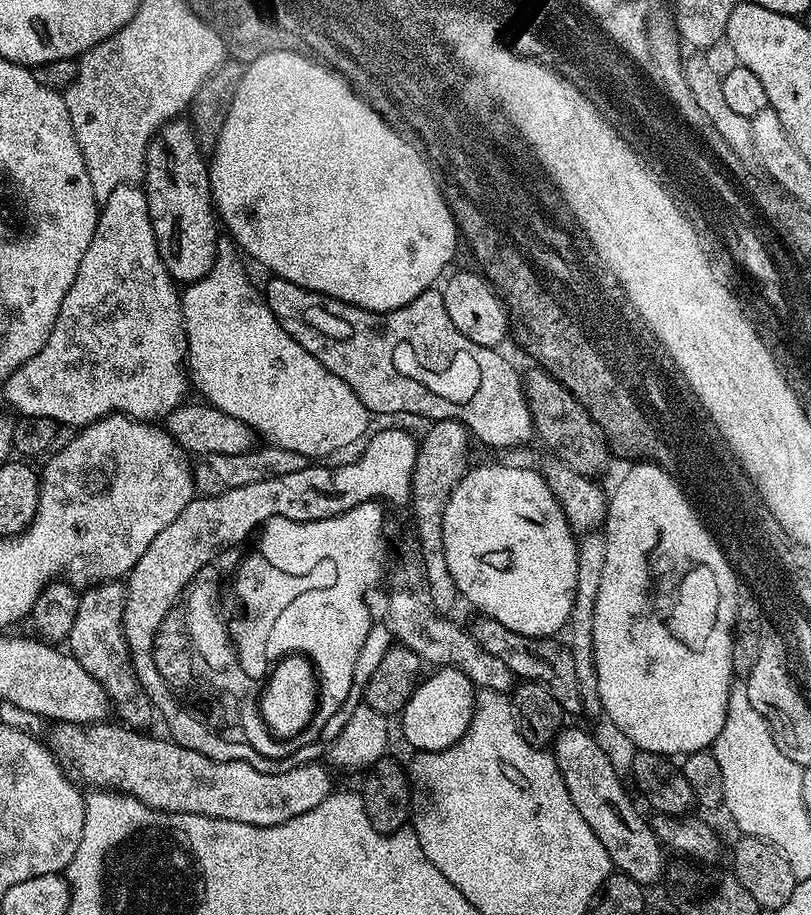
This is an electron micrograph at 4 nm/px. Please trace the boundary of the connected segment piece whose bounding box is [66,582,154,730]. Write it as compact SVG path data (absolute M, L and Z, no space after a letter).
M120 582L93 584L91 588L83 589L76 602L74 626L66 644L82 670L104 687L115 715L117 712L124 719L121 721L133 730L148 730L154 721L154 701L149 696L149 689L140 685L143 684L141 677L136 675L132 656L128 653L124 637L125 595L125 585Z

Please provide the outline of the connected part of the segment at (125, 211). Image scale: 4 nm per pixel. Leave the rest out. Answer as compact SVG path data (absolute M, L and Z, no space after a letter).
M123 184L115 188L110 195L103 197L102 204L104 204L104 209L101 210L100 217L98 217L99 212L95 217L88 243L84 245L84 253L78 262L78 274L74 278L66 298L62 298L56 321L42 346L42 350L38 350L38 354L34 354L24 365L12 371L2 384L4 400L16 411L16 414L50 418L57 426L69 424L72 430L79 430L86 424L93 424L95 420L101 420L103 416L113 414L127 414L145 422L159 421L159 416L160 419L167 418L173 410L185 403L184 391L189 391L190 388L189 381L186 379L186 348L182 343L182 317L178 307L178 288L158 254L158 246L150 222L148 199L144 189L136 184Z

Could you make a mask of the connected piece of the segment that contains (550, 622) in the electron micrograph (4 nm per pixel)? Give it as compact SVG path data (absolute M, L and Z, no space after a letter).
M516 464L469 467L444 507L442 542L446 566L450 568L457 593L463 599L465 596L481 617L498 622L519 636L552 638L560 633L570 614L578 582L578 540L541 473L539 476L534 469L519 468Z

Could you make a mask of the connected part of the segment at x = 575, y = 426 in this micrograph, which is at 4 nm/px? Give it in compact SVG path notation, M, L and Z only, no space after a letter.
M541 368L525 373L522 383L528 409L531 412L533 429L545 446L552 450L561 465L572 469L580 476L594 478L608 459L607 445L588 412L567 394L557 380Z

